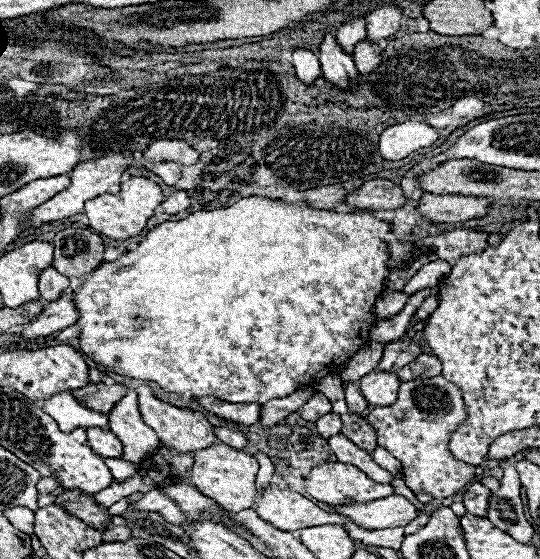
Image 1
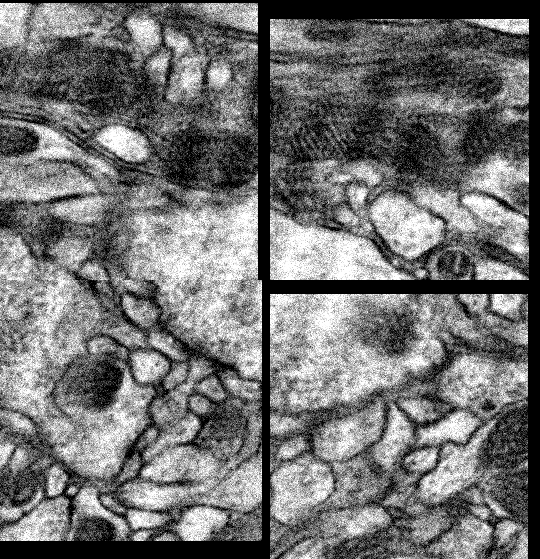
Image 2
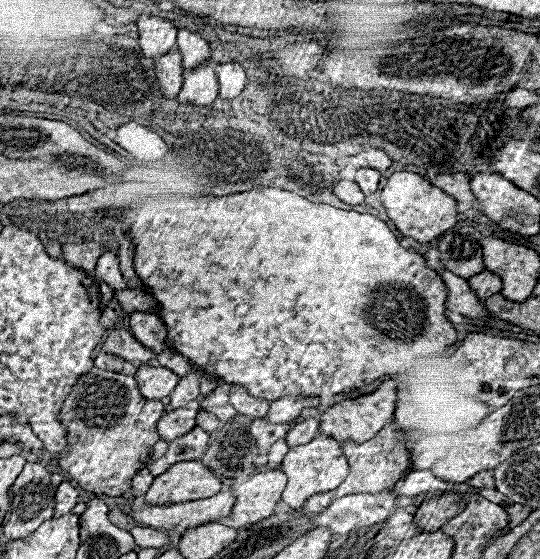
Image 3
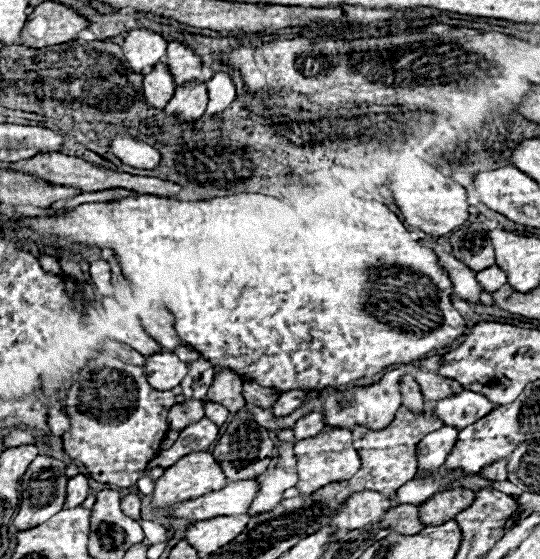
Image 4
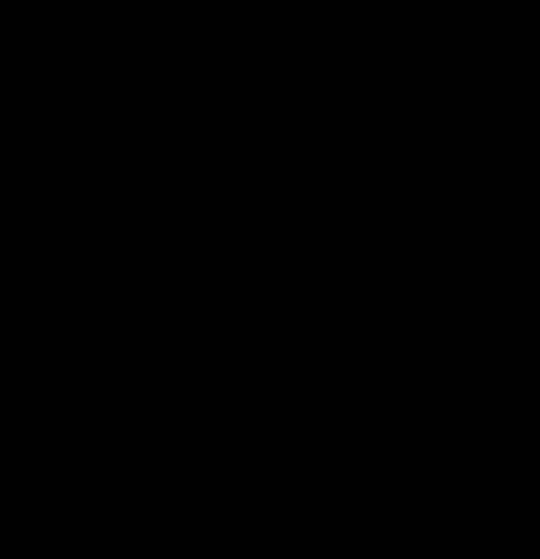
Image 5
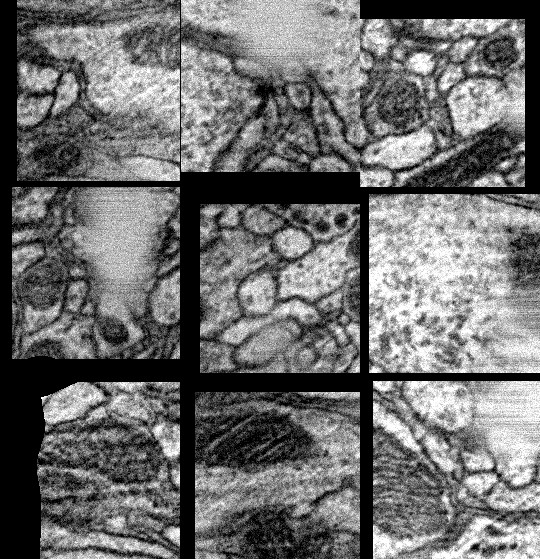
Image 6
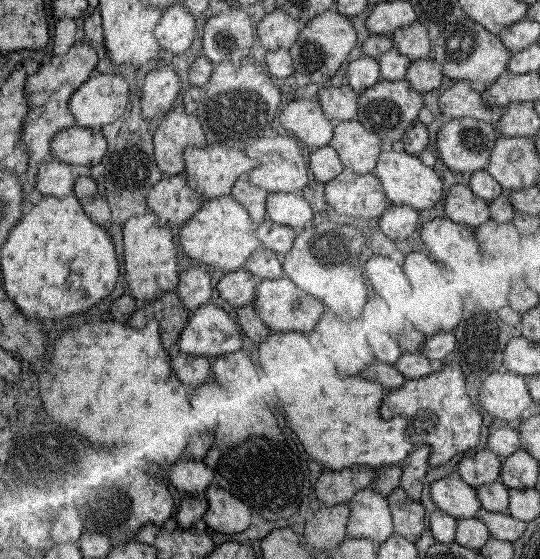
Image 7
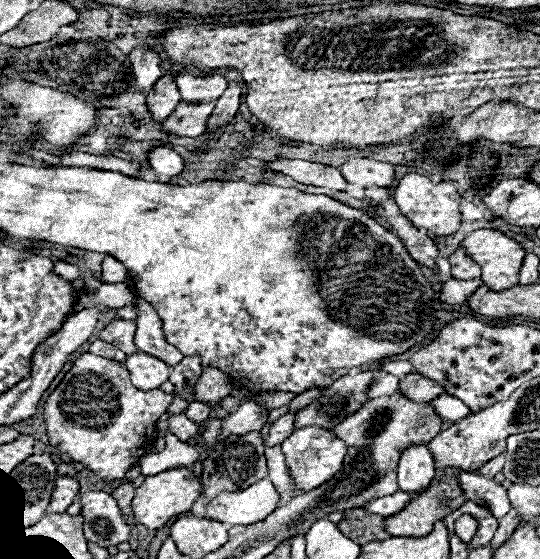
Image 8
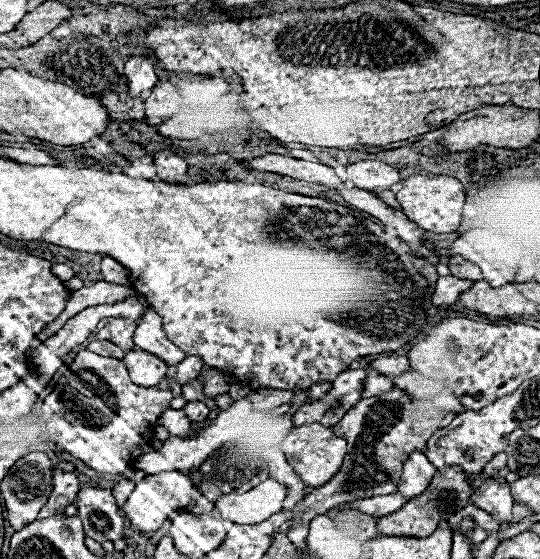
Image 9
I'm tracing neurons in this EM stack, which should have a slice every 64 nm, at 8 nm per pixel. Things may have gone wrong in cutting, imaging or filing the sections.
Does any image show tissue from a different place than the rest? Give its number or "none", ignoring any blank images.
7

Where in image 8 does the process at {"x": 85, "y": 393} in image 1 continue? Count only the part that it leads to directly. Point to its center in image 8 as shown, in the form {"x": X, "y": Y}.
{"x": 419, "y": 388}

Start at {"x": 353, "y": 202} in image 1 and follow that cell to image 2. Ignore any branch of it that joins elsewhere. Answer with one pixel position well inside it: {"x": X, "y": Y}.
{"x": 99, "y": 210}

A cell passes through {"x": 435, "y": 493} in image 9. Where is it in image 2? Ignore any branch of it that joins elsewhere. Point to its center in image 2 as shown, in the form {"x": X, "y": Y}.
{"x": 439, "y": 519}

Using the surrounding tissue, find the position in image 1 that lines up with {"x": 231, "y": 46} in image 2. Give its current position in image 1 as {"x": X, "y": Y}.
{"x": 295, "y": 43}

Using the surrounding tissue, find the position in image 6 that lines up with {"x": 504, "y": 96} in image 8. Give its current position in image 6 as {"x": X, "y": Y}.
{"x": 338, "y": 487}

